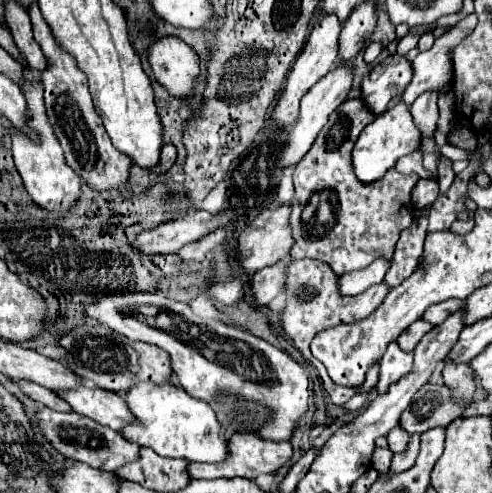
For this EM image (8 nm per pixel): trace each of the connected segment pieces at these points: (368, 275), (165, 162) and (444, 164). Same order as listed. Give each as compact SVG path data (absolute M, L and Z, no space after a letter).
M376 259L372 265L364 267L362 271L352 271L352 273L346 273L338 279L338 289L340 289L340 295L360 295L362 291L370 289L372 285L376 283L382 283L384 275L386 275L386 269L388 269L388 261L386 259Z
M164 145L164 147L162 147L162 151L160 151L158 167L154 167L154 171L152 171L152 173L156 173L156 175L166 173L166 171L174 165L174 161L176 161L176 149L174 149L174 145Z
M437 153L440 163L438 167L439 196L446 193L455 179L452 161Z

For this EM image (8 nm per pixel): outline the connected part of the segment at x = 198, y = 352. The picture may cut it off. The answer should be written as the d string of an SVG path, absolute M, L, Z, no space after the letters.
M126 291L104 295L96 303L86 305L84 313L128 339L164 349L170 355L180 387L192 397L208 403L218 393L228 391L238 397L240 407L242 399L266 405L272 411L272 419L256 431L264 439L290 441L294 425L308 411L308 377L288 353L238 327L230 327L218 319L198 317L186 303L172 301L162 293Z

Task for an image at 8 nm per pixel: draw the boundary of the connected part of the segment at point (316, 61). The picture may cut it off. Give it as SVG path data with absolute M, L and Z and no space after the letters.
M324 15L312 29L302 53L296 57L288 77L286 77L286 83L282 87L282 93L280 97L276 99L276 105L272 109L272 123L276 127L290 127L296 119L298 119L298 103L300 99L310 91L310 87L314 87L314 83L318 83L318 79L322 79L328 71L334 69L336 65L336 55L338 55L338 35L340 35L340 29L342 25L338 23L338 19L334 15Z

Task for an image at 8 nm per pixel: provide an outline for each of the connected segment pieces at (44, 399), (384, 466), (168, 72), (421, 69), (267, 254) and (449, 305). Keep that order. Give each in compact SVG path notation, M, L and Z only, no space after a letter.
M14 381L18 387L20 387L20 391L24 393L24 395L28 395L32 401L36 401L36 403L40 403L40 405L44 405L44 407L50 407L50 409L54 409L54 411L72 411L70 407L68 407L68 403L64 403L62 399L58 399L58 395L54 393L54 391L50 391L50 389L46 389L46 387L40 387L40 385L36 385L36 383L30 383L30 381Z
M376 449L372 455L372 465L378 473L388 473L390 469L390 461L392 461L392 451L390 449Z
M162 37L150 47L150 65L156 81L172 95L186 97L200 71L198 55L178 37Z
M472 13L464 21L454 25L446 35L436 39L432 49L416 55L416 59L412 61L414 75L402 93L402 103L410 107L420 93L432 89L440 91L448 83L452 75L452 63L448 59L448 51L454 49L466 35L470 35L474 27L476 27L476 15Z
M282 205L282 207L272 207L262 211L238 237L238 247L236 247L236 255L238 261L242 263L242 267L246 269L248 275L260 271L262 267L270 267L274 263L278 263L282 257L288 255L294 239L290 235L290 225L288 225L288 217L290 217L290 205Z
M448 299L448 301L442 301L442 303L434 305L434 307L428 307L426 313L422 313L422 319L428 321L430 325L440 325L440 323L444 323L446 317L450 317L452 313L456 313L462 307L464 307L464 301Z

